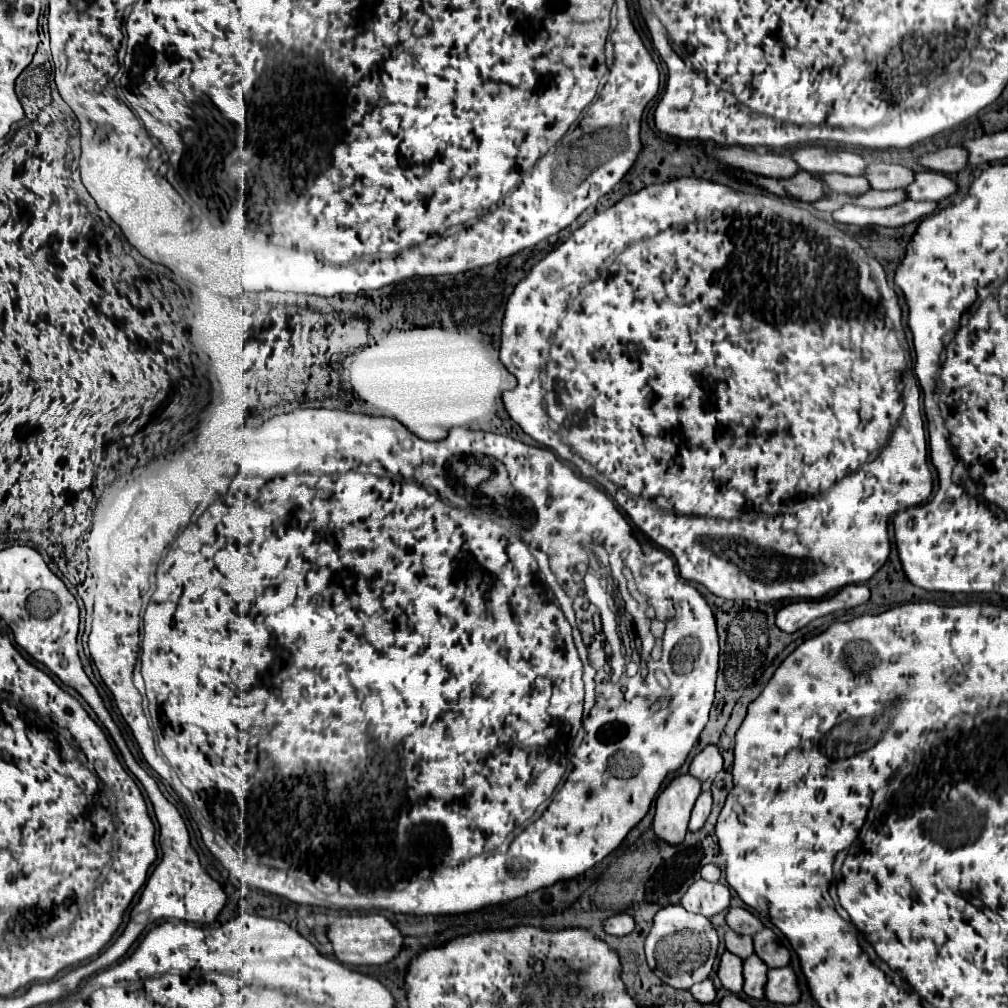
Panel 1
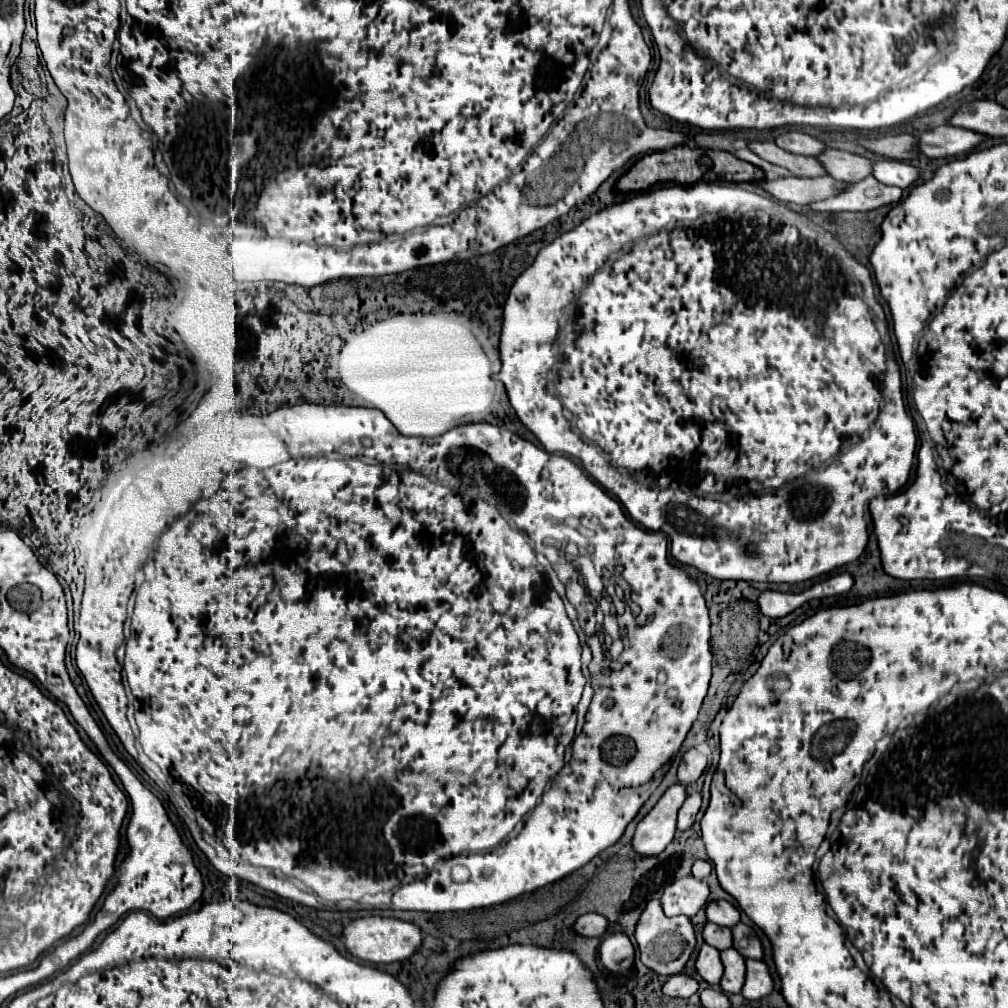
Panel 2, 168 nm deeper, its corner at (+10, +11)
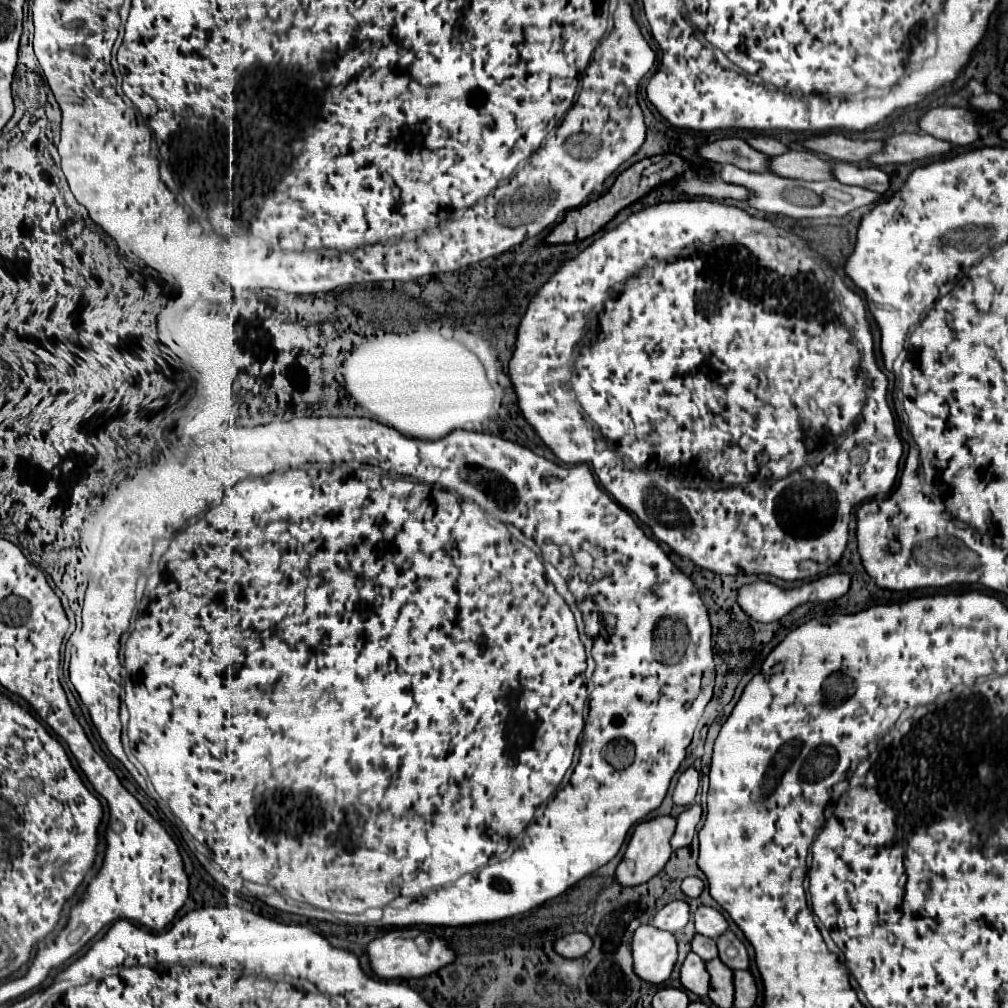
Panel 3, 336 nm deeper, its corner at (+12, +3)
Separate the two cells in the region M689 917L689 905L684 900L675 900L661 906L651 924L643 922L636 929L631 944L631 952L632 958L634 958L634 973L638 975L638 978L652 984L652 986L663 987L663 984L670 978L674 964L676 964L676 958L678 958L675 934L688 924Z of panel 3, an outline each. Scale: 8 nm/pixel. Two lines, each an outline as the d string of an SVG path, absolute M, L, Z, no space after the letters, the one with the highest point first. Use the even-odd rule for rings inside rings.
M675 900L667 903L665 906L661 906L659 911L656 912L651 924L656 929L676 934L679 929L683 929L688 924L689 917L689 905L684 900Z
M643 922L634 933L631 952L638 978L652 986L663 987L678 958L675 933Z

